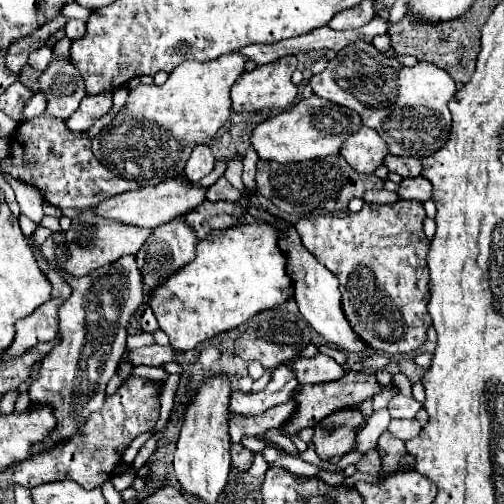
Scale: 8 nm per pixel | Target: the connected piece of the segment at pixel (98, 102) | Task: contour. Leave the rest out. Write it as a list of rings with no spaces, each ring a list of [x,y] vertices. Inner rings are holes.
[[[98,93],[98,95],[86,95],[80,103],[80,107],[66,119],[66,127],[74,133],[88,131],[88,127],[106,115],[112,107],[112,93]]]

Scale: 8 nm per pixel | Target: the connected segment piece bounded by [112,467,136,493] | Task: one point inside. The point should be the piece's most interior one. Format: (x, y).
(121, 482)

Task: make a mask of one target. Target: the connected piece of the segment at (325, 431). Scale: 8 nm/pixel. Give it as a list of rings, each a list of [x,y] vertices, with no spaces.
[[[342,409],[342,411],[328,415],[326,419],[322,419],[314,427],[314,437],[312,437],[316,455],[322,461],[328,461],[336,455],[338,457],[346,455],[356,437],[354,427],[360,421],[364,421],[364,417],[358,409]]]

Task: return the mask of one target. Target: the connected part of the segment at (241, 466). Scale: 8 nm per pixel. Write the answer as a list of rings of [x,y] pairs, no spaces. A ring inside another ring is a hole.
[[[232,445],[232,463],[234,463],[234,467],[236,467],[236,471],[238,473],[244,473],[244,471],[248,471],[248,467],[252,465],[252,459],[254,459],[254,455],[248,451],[248,449],[244,449],[242,445]]]

